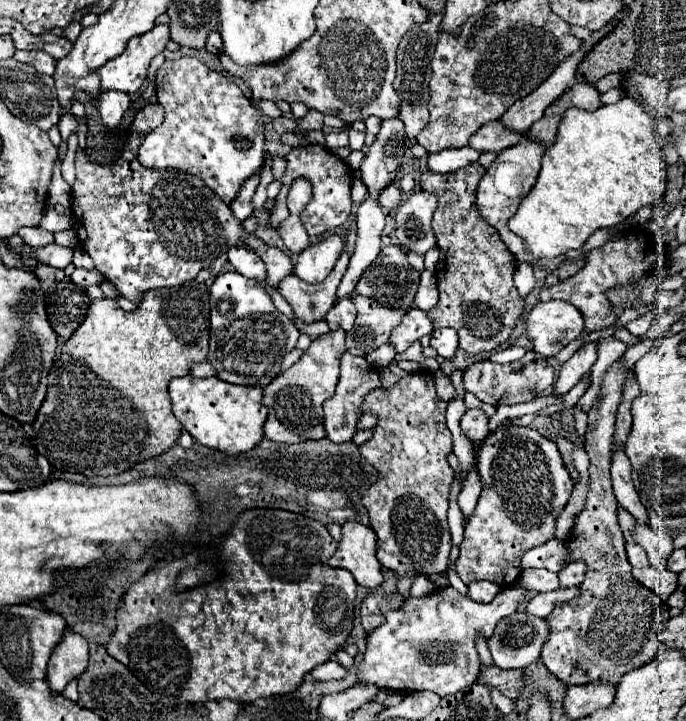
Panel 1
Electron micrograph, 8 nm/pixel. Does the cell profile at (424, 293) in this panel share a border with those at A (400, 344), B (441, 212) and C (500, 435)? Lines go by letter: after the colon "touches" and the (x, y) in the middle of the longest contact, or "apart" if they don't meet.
A: touches (418, 308)
B: touches (438, 295)
C: apart

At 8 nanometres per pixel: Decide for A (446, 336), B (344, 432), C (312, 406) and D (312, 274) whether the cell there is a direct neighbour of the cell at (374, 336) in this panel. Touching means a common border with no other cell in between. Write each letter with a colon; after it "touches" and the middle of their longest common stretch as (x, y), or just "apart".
A: apart
B: touches (355, 355)
C: touches (344, 342)
D: apart

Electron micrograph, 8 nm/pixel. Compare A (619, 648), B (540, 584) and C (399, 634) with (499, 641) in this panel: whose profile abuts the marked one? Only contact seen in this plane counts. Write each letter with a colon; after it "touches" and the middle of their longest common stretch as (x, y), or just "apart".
A: touches (546, 639)
B: apart
C: touches (499, 621)

